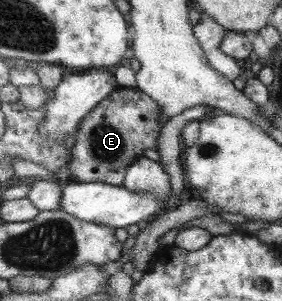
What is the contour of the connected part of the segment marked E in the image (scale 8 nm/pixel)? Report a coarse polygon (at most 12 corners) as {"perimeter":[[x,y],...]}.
{"perimeter":[[118,85],[77,130],[74,182],[122,186],[158,151],[160,105]]}

